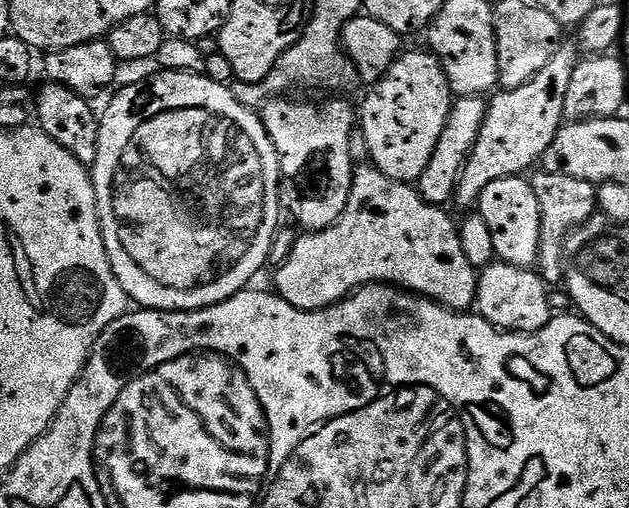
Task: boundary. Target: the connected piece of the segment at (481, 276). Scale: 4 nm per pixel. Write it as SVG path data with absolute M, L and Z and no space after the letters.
M493 260L478 273L478 299L476 313L481 320L508 333L535 333L552 316L548 286L541 273L534 269L521 269L500 260Z

